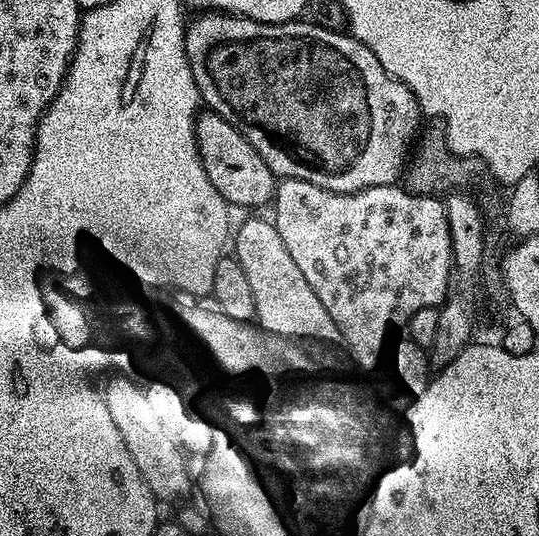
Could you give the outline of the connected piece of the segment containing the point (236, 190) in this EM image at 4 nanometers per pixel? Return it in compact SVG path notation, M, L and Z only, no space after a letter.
M201 111L196 114L193 131L197 136L198 152L204 171L230 206L253 204L268 206L272 202L277 178L267 167L263 157L255 151L255 147L252 147L234 125L227 123L227 119L223 119L218 113Z

